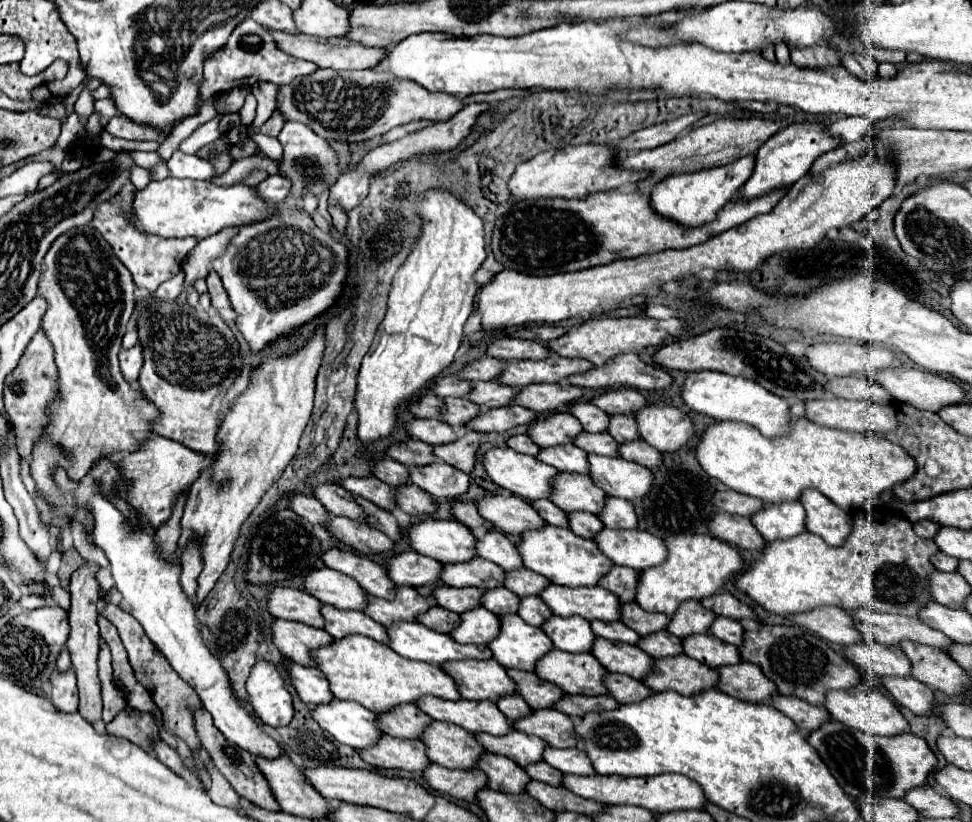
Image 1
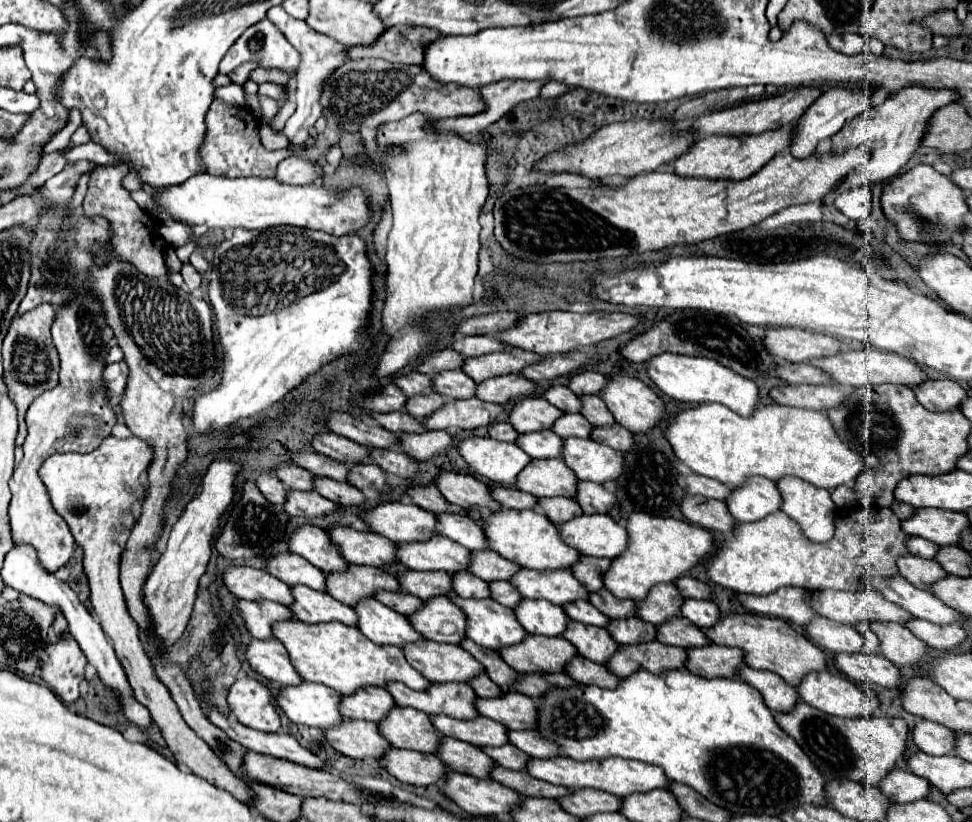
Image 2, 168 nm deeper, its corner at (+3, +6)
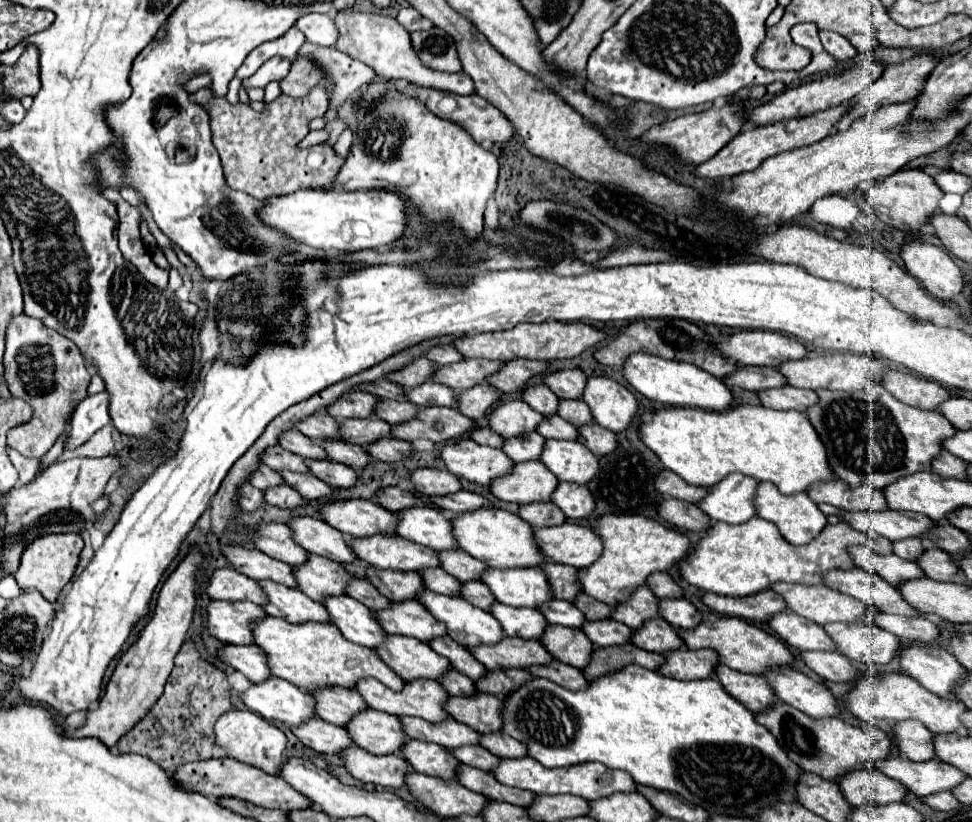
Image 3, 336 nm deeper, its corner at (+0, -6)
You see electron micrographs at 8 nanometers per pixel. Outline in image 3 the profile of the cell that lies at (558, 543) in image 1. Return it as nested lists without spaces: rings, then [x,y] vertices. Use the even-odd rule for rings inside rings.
[[[482,508],[476,512],[458,514],[454,520],[454,534],[458,546],[470,556],[482,560],[490,568],[538,568],[548,562],[542,550],[536,546],[534,528],[516,514],[510,514],[500,508]]]

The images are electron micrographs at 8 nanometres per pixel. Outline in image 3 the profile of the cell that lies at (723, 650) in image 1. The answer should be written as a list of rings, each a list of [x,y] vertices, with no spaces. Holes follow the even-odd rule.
[[[654,618],[644,624],[644,628],[634,632],[632,644],[636,644],[642,650],[648,652],[670,652],[670,650],[680,650],[684,648],[684,642],[678,634],[678,630],[668,624],[664,618]]]

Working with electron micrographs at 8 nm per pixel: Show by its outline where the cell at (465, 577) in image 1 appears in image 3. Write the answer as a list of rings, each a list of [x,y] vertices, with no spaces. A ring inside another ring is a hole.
[[[370,536],[364,540],[352,540],[356,546],[358,558],[366,560],[368,564],[382,568],[382,570],[424,570],[424,568],[440,568],[442,562],[438,552],[416,542],[392,536]]]

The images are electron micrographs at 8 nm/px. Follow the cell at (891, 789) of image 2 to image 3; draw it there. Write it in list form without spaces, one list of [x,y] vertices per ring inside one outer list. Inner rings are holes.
[[[856,770],[856,774],[848,774],[844,782],[840,782],[840,788],[844,790],[844,796],[852,806],[864,806],[864,804],[894,804],[904,802],[908,788],[900,782],[888,778],[886,774],[880,774],[878,770]]]

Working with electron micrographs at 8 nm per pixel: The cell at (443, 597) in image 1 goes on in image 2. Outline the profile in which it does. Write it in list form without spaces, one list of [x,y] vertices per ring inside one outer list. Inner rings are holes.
[[[405,570],[403,574],[397,574],[397,582],[403,592],[413,594],[421,600],[427,600],[431,596],[443,596],[451,592],[451,576],[445,572]]]

